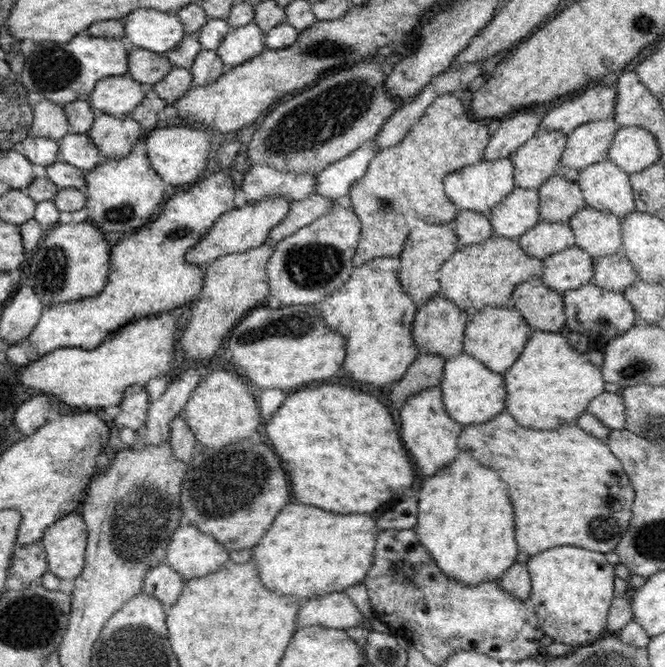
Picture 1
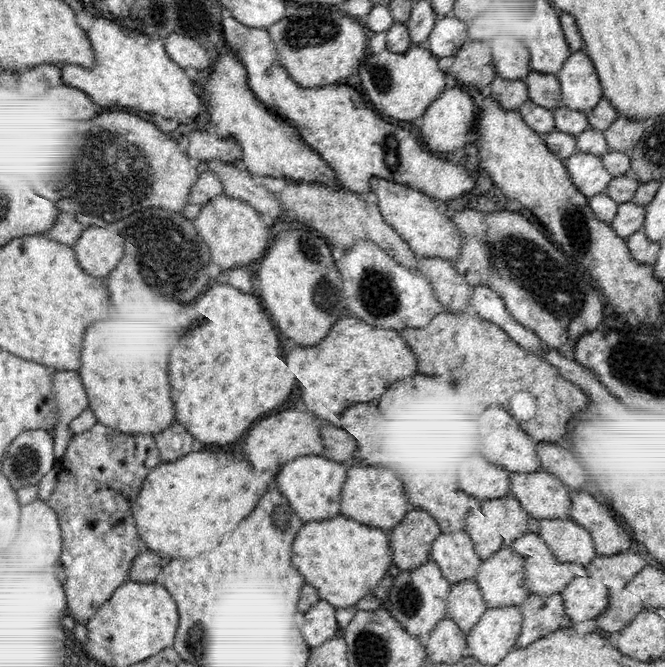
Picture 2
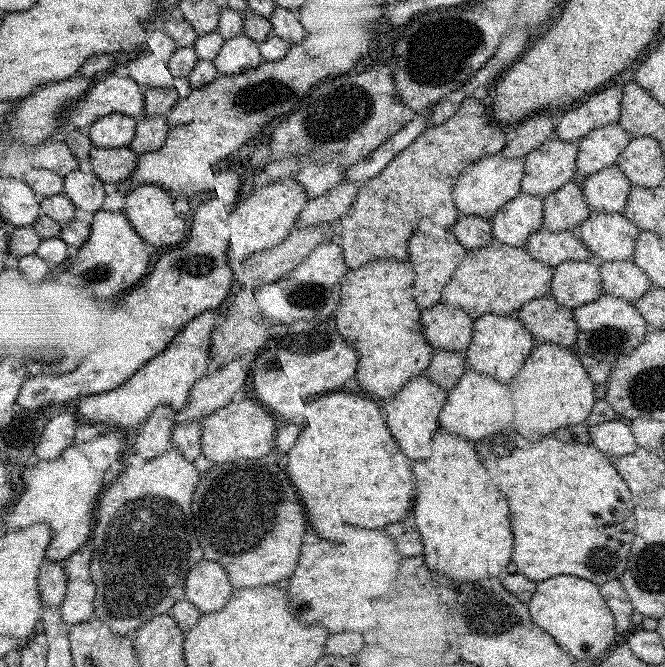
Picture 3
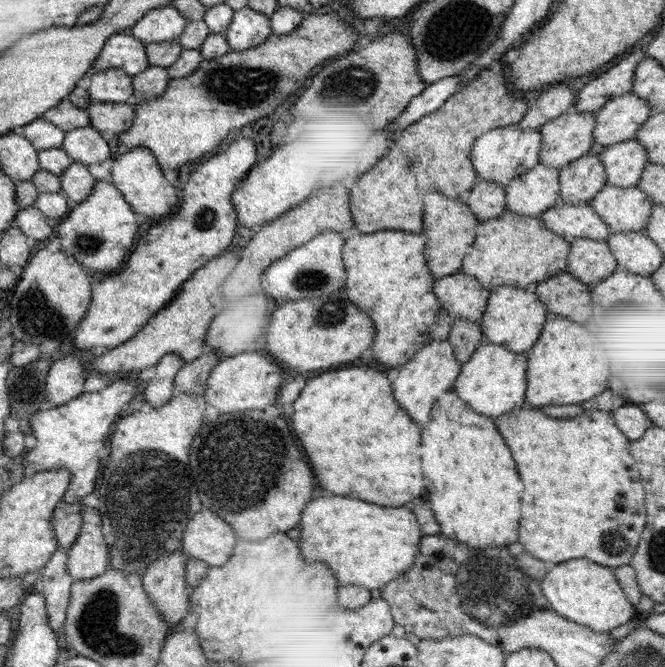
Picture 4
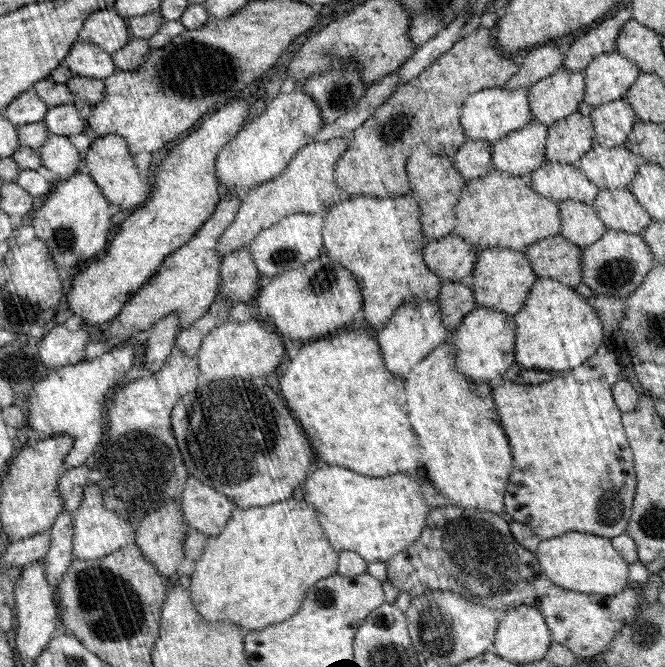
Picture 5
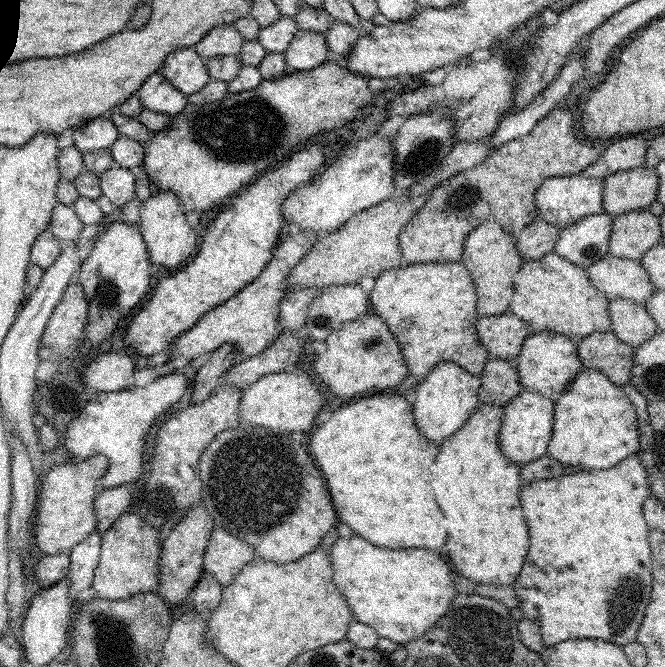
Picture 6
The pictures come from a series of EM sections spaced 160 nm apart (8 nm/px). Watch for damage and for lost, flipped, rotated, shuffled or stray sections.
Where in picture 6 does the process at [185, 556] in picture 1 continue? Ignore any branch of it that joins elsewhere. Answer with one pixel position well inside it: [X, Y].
[227, 556]

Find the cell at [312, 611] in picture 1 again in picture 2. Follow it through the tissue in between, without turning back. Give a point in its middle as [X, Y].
[71, 397]

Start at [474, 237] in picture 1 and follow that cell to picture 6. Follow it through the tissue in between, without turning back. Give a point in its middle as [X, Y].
[540, 238]

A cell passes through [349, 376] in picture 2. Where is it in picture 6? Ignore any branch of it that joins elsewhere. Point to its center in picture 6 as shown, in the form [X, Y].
[430, 308]

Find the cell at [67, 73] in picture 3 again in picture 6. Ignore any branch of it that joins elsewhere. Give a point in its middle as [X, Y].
[53, 21]

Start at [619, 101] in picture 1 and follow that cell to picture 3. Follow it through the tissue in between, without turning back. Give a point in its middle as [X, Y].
[642, 116]

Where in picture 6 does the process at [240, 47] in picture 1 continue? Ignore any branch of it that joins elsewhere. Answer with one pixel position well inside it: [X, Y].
[308, 50]

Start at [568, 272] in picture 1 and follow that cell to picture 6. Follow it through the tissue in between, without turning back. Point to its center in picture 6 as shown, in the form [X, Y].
[629, 321]

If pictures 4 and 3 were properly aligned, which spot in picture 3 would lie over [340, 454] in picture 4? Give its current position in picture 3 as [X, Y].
[337, 474]

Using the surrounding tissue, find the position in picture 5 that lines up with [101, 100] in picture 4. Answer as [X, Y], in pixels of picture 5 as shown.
[77, 79]

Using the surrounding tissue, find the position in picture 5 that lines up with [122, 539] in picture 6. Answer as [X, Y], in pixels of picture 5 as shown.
[112, 500]

